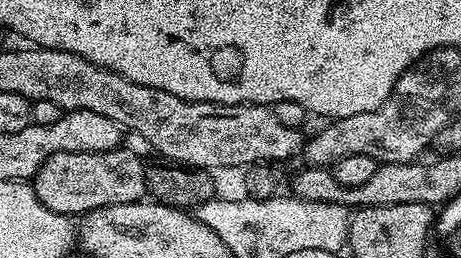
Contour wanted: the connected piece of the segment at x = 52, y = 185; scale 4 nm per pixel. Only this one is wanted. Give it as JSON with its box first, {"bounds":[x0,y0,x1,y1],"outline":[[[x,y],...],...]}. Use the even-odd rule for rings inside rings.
{"bounds":[32,148,147,216],"outline":[[[127,148],[104,152],[56,152],[34,173],[32,185],[40,204],[52,212],[85,216],[105,206],[140,202],[147,197],[146,166]]]}

